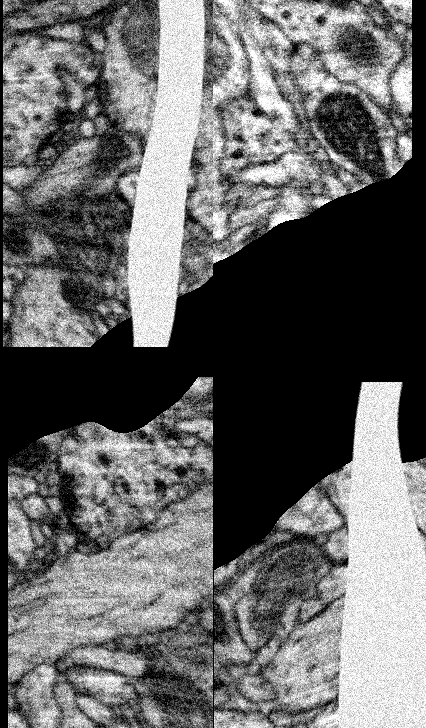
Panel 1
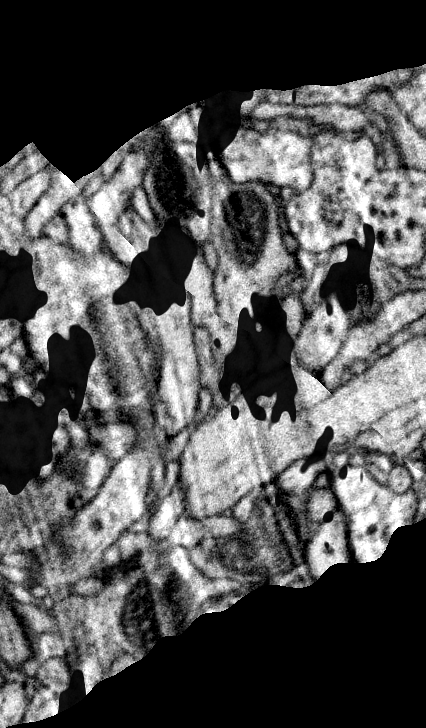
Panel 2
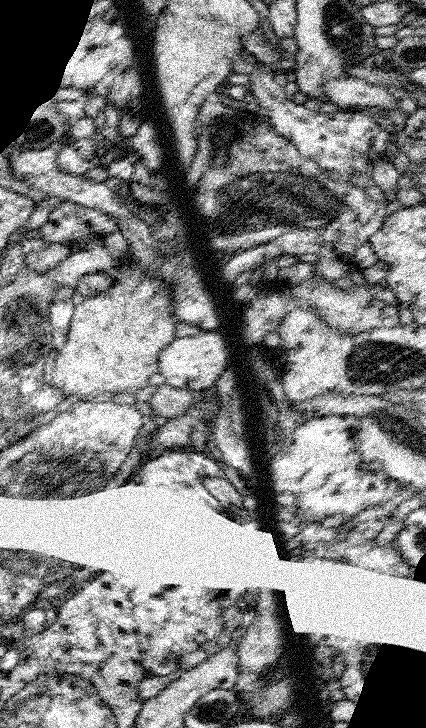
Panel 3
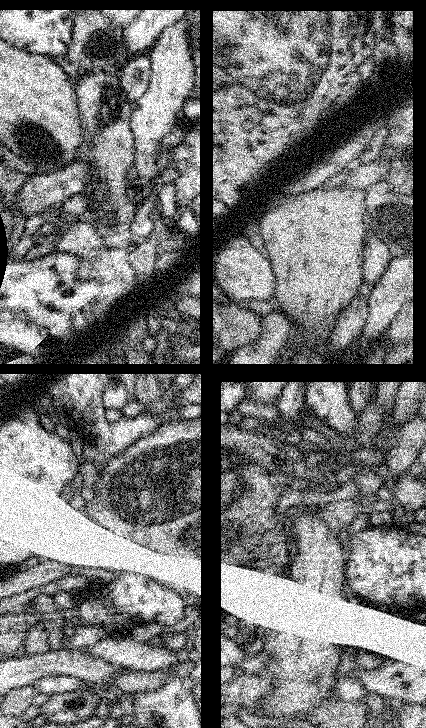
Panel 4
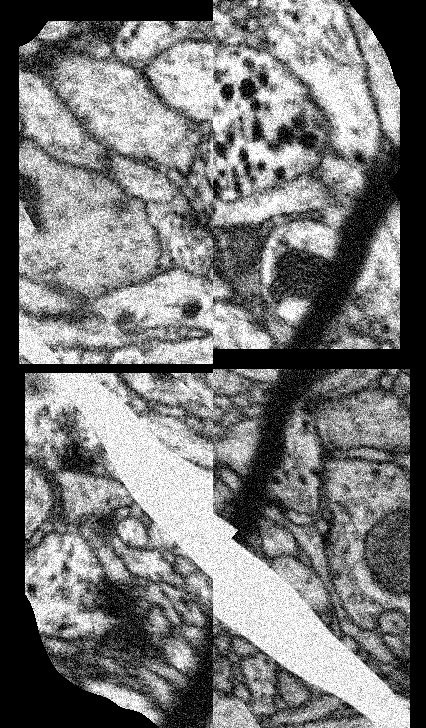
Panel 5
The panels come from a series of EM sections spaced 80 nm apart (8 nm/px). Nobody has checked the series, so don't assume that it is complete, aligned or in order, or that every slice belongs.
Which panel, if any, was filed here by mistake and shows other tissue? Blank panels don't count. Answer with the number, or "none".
5

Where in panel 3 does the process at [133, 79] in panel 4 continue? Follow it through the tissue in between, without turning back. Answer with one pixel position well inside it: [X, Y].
[213, 711]

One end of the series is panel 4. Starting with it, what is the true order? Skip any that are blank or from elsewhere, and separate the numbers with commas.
4, 3, 1, 2

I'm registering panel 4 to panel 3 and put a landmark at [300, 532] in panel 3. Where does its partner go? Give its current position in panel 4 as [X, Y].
[53, 248]

